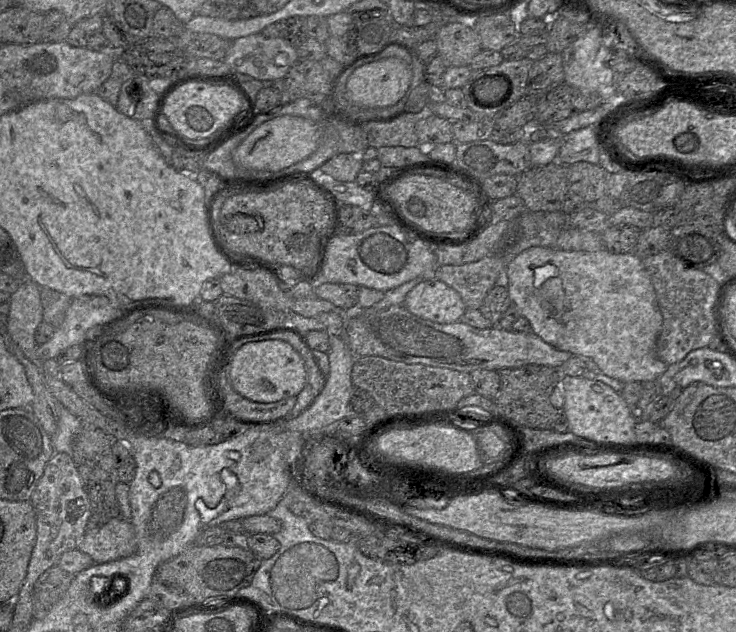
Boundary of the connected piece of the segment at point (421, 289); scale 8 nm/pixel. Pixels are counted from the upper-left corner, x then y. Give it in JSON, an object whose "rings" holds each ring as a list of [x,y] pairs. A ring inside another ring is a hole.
{"rings":[[[436,278],[425,279],[411,289],[404,306],[419,318],[440,324],[459,321],[467,310],[460,294]]]}

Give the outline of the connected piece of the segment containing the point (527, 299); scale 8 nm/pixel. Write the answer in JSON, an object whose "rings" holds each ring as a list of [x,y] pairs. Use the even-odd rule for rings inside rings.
{"rings":[[[531,247],[507,264],[509,278],[508,292],[512,304],[516,305],[520,315],[527,318],[532,326],[532,332],[542,340],[558,350],[570,352],[573,355],[584,355],[592,358],[600,371],[621,382],[650,381],[660,379],[668,369],[666,364],[657,355],[657,339],[662,329],[662,313],[658,306],[657,295],[647,270],[644,268],[642,258],[635,252],[613,253],[603,248],[598,251],[564,251],[556,247]]]}

